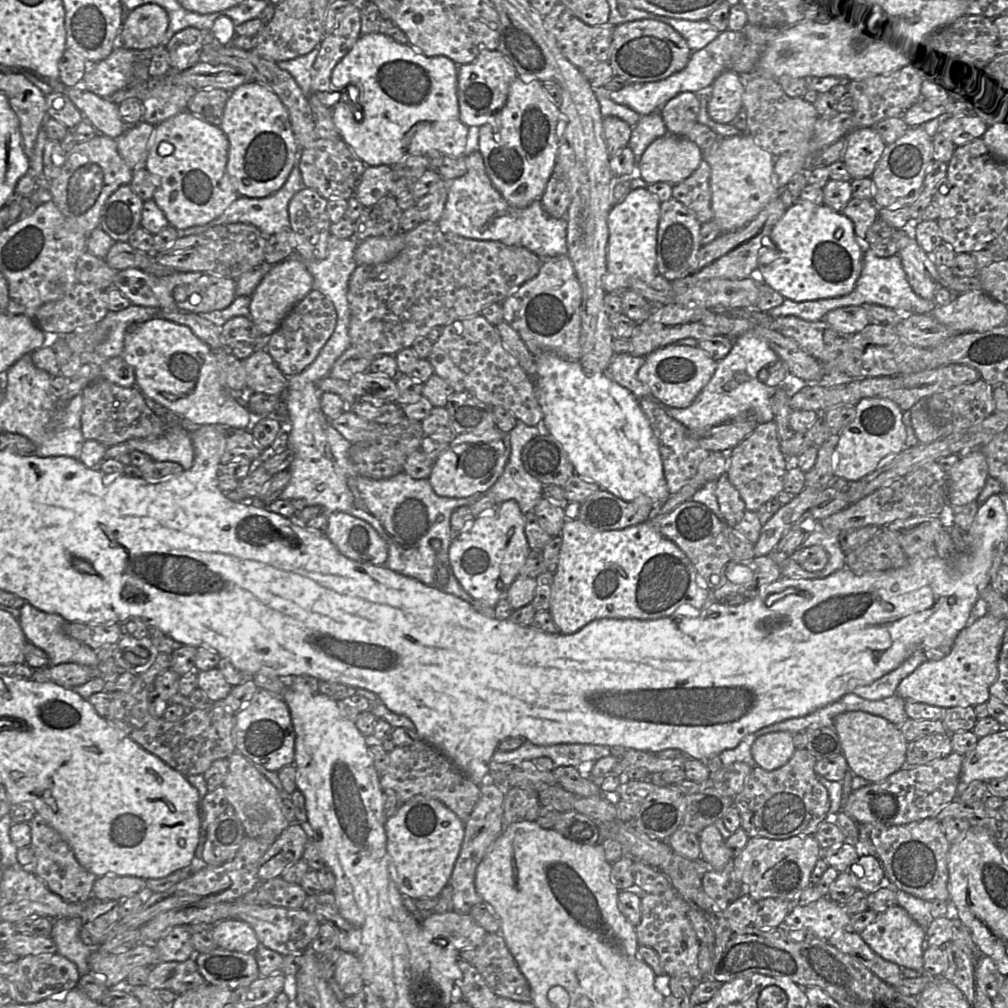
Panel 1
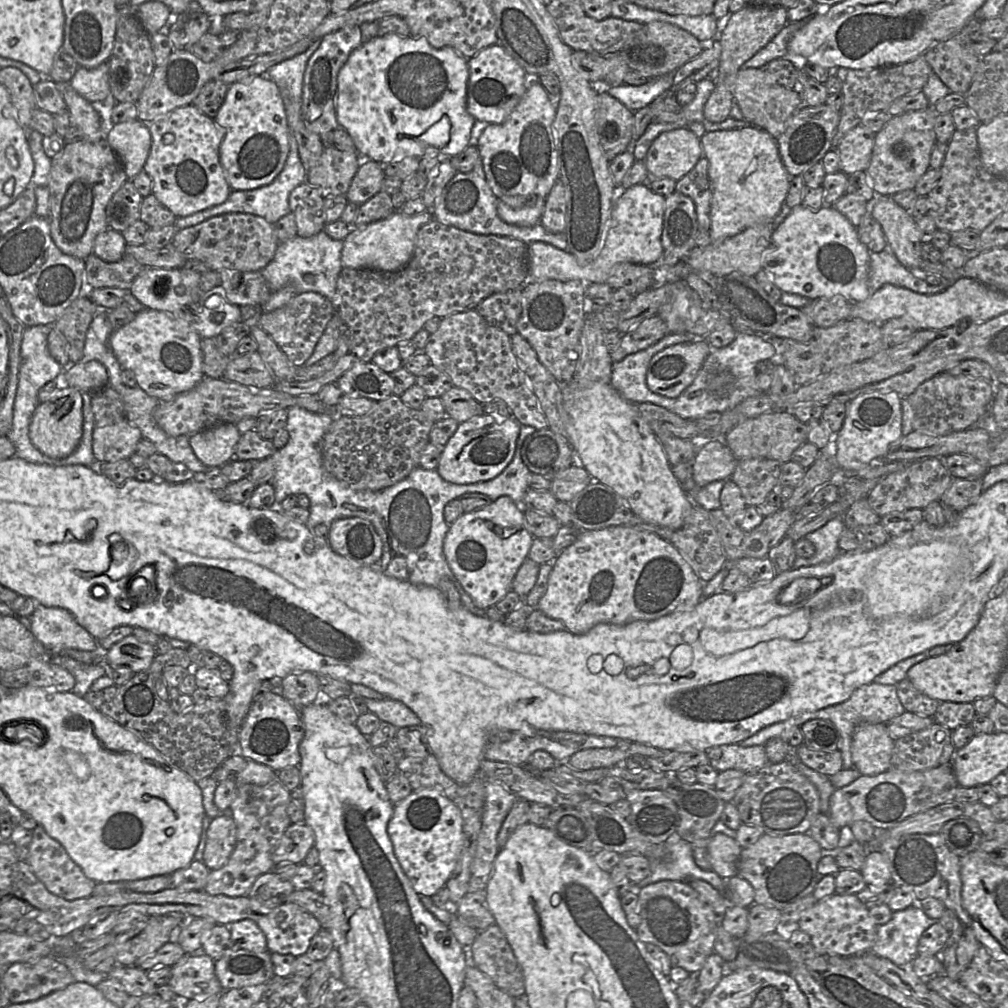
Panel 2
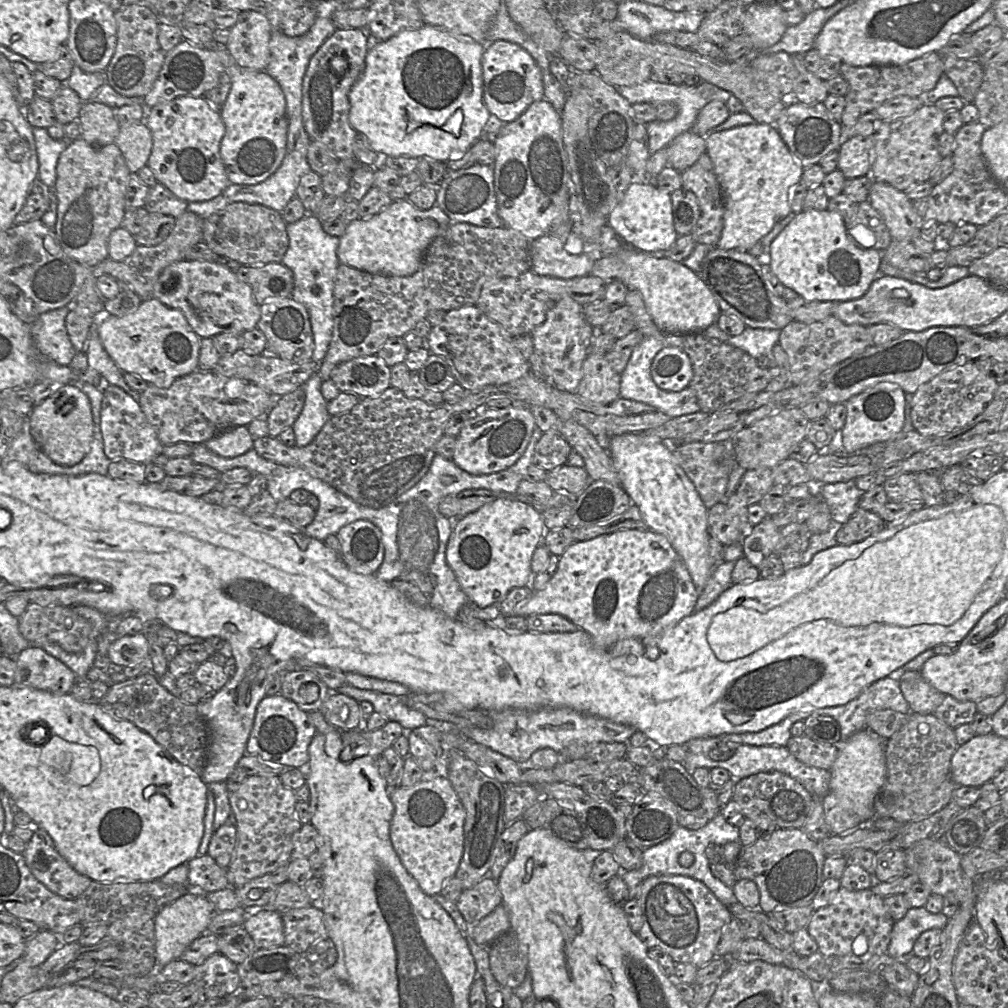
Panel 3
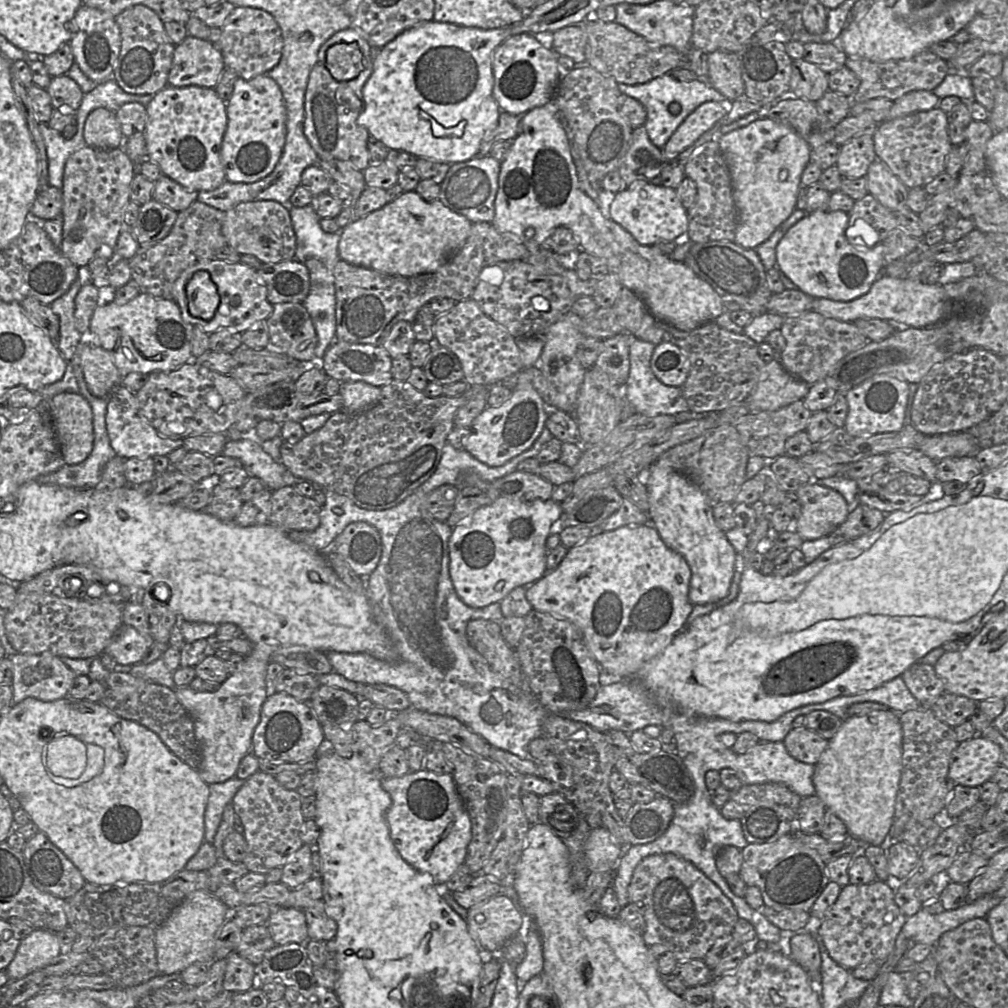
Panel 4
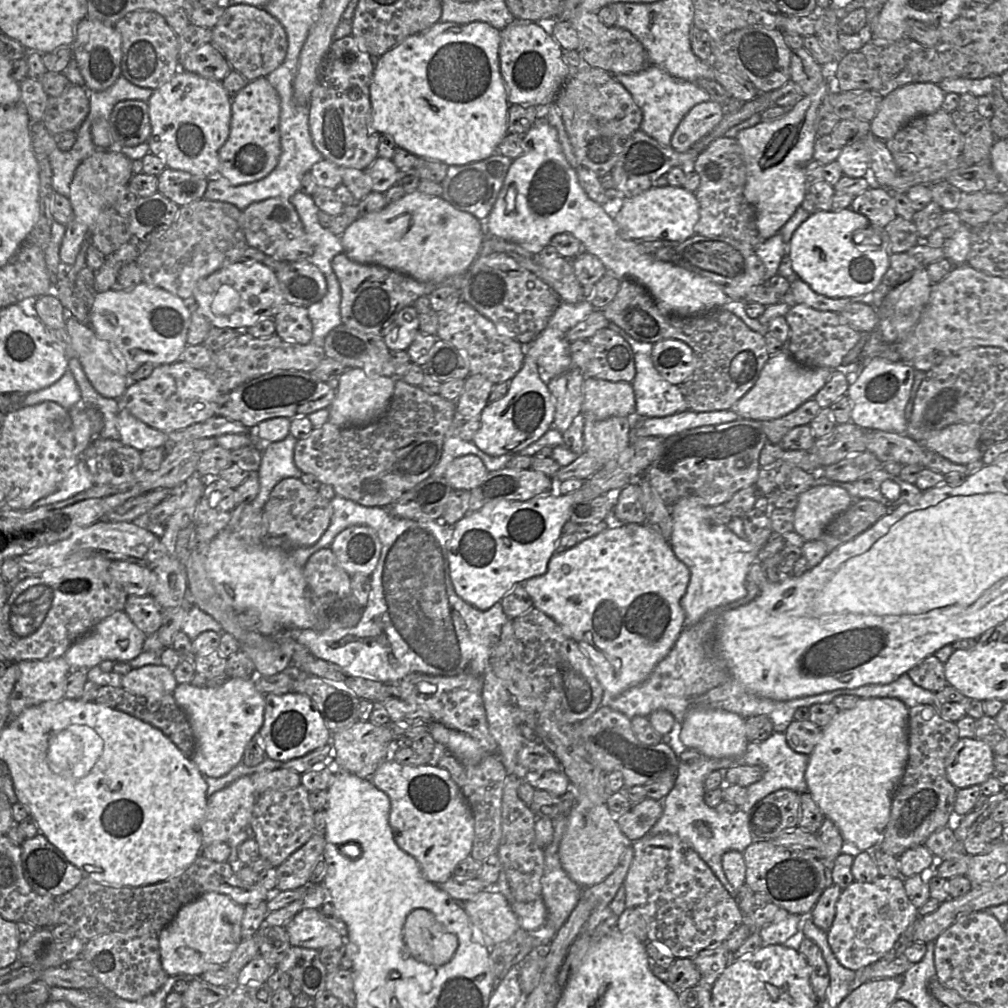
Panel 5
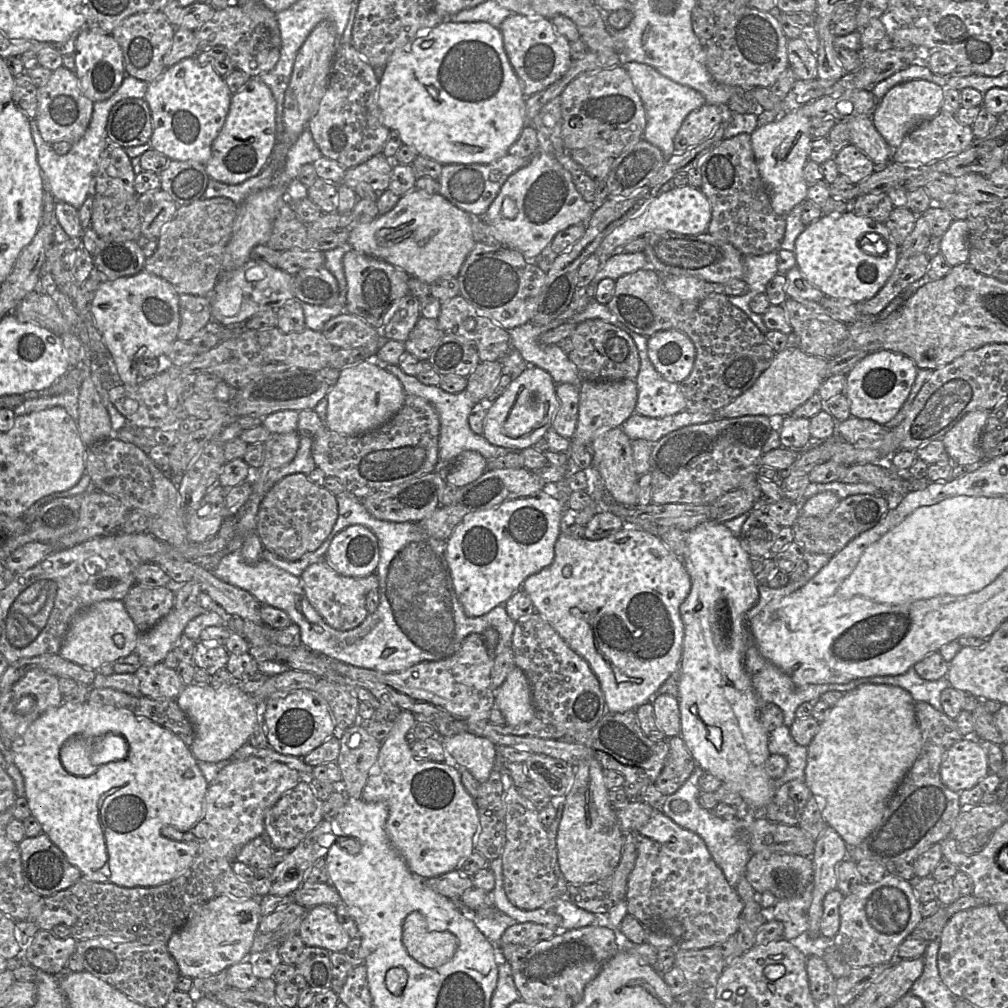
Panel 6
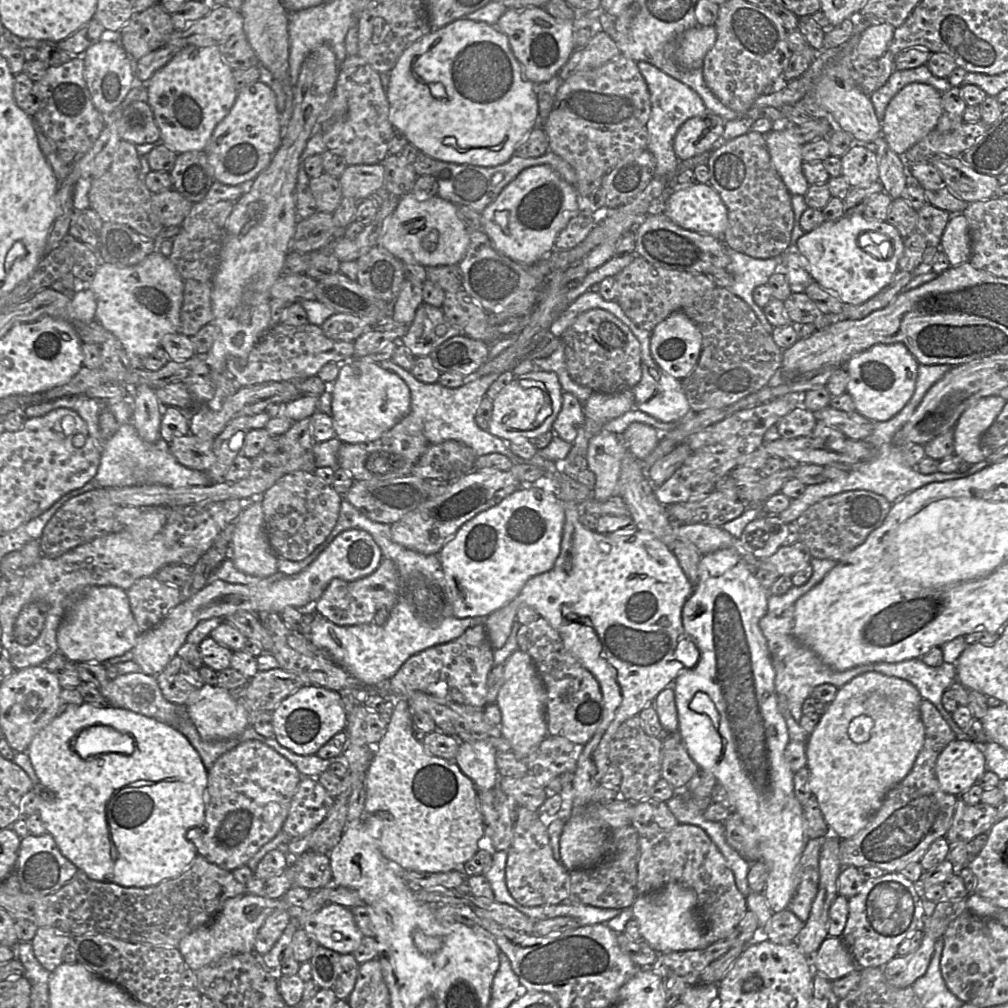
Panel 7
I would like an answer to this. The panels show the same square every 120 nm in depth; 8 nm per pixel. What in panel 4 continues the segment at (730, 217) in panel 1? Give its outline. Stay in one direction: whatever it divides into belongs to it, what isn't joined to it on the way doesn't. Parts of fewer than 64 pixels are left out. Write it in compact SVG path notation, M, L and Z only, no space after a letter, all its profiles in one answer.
M768 118L723 134L718 143L730 172L738 212L734 243L755 249L796 209L801 176L811 161L811 148L792 127Z

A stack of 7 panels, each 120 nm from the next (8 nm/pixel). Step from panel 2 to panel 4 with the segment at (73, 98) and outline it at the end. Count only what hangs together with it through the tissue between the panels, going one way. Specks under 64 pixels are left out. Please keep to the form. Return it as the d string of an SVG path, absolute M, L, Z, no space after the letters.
M96 108L88 115L83 132L86 145L97 149L122 147L126 139L115 112Z

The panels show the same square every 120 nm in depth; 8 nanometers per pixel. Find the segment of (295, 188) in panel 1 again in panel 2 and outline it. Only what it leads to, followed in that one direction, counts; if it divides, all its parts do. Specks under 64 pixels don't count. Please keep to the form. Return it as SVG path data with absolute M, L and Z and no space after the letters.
M290 134L290 151L288 158L282 171L270 184L252 190L232 190L229 197L223 203L195 212L185 217L177 218L175 221L175 227L179 231L195 226L214 216L231 212L254 214L263 217L271 224L275 224L280 218L290 212L289 196L296 187L306 181L306 176L307 169L299 156L298 144L295 138Z

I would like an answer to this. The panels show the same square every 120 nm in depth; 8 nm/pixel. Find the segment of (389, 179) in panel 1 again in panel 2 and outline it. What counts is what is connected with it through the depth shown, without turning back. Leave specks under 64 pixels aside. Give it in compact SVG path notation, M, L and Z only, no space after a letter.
M361 160L359 168L352 179L348 192L348 201L357 205L367 202L382 191L385 180L384 166L372 160Z

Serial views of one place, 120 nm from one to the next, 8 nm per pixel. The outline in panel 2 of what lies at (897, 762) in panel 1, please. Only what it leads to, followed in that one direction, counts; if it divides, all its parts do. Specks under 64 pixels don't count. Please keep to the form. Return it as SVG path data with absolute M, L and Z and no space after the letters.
M863 723L852 736L853 768L861 776L876 776L890 770L894 740L885 724Z

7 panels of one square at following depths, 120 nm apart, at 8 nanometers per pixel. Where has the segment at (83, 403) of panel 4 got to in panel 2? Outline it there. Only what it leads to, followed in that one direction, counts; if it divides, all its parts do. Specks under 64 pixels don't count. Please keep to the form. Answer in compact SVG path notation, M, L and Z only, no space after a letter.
M74 387L56 389L49 399L36 407L29 425L32 444L44 455L58 459L69 456L83 433L82 393Z

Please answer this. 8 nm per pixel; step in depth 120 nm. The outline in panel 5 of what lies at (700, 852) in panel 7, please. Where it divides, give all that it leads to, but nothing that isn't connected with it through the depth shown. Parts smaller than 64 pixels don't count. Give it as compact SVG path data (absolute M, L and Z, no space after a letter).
M645 835L632 846L634 856L623 882L625 908L637 911L645 921L648 941L659 942L675 959L692 959L701 950L724 942L743 923L736 899L677 835Z

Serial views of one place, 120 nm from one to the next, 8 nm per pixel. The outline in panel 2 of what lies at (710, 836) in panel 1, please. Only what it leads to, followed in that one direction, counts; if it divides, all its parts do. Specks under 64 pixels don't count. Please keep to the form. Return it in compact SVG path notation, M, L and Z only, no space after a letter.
M717 833L708 839L706 847L713 872L725 881L737 875L737 864L742 848L724 834Z

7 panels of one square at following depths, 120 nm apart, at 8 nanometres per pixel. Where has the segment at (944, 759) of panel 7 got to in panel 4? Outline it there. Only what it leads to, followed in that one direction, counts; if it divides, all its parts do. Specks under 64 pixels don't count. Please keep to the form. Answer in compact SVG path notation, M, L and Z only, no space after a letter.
M976 735L958 743L950 756L948 775L955 785L980 787L1001 765L1001 749L994 742Z

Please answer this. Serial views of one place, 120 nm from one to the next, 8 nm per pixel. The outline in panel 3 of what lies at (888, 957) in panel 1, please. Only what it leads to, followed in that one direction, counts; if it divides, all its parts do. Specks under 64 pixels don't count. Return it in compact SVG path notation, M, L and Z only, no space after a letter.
M924 906L909 908L905 916L893 925L887 954L895 959L905 959L913 955L917 938L927 930L943 929L948 920L942 912L933 914Z

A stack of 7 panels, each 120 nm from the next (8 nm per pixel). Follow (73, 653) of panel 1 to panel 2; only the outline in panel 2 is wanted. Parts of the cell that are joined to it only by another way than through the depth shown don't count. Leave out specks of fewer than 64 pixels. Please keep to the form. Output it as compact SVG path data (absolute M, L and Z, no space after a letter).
M37 605L30 616L30 631L50 654L59 654L64 649L94 651L99 649L98 641L62 608Z

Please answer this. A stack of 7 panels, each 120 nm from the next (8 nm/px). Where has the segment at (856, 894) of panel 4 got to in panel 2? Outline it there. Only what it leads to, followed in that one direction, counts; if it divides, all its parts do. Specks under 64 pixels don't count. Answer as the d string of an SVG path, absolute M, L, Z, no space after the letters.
M836 893L817 901L795 927L811 937L812 947L821 956L854 956L870 952L876 942L878 929L869 909L856 895Z

